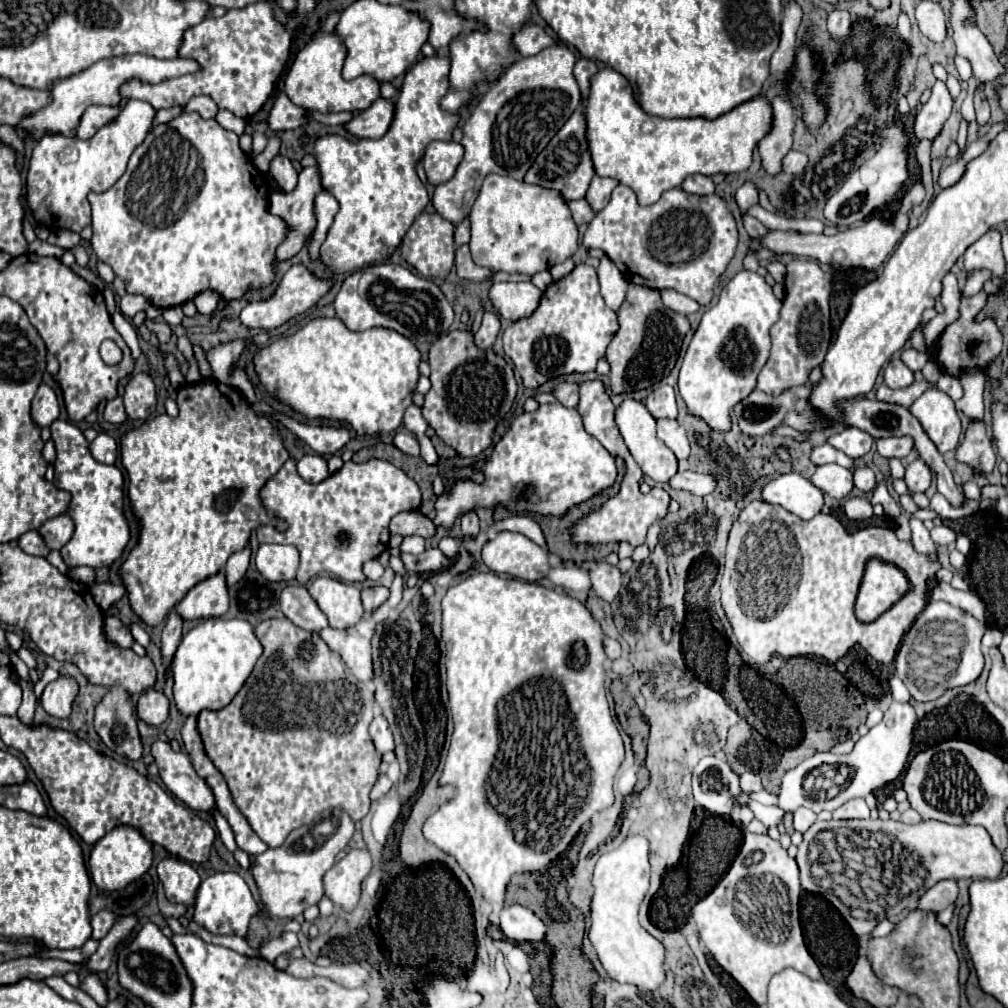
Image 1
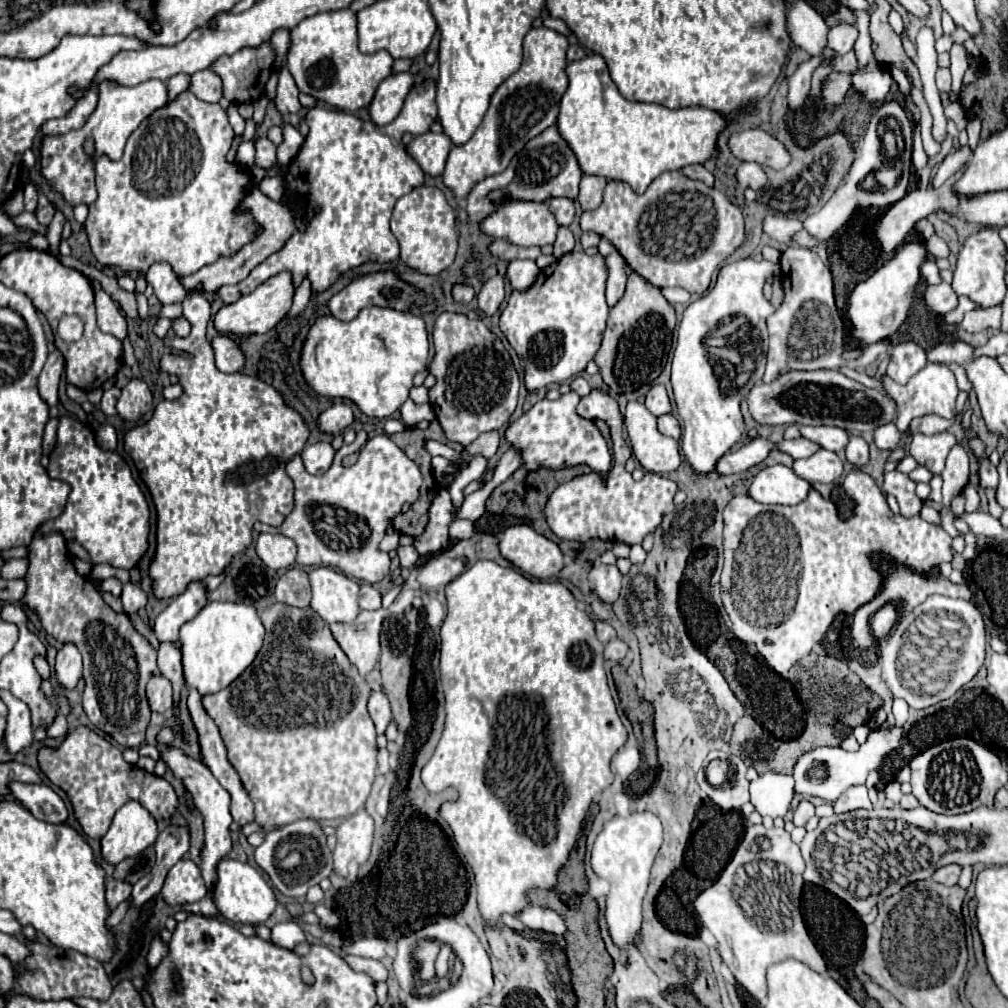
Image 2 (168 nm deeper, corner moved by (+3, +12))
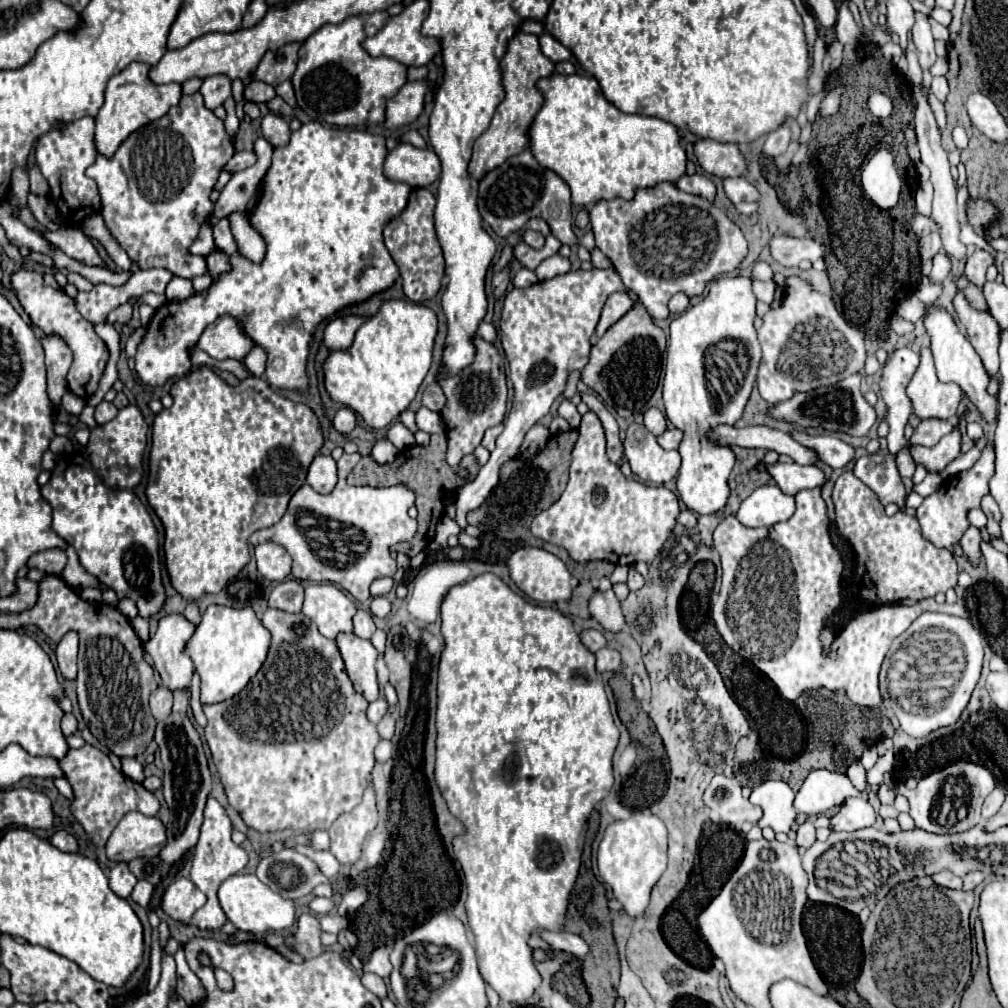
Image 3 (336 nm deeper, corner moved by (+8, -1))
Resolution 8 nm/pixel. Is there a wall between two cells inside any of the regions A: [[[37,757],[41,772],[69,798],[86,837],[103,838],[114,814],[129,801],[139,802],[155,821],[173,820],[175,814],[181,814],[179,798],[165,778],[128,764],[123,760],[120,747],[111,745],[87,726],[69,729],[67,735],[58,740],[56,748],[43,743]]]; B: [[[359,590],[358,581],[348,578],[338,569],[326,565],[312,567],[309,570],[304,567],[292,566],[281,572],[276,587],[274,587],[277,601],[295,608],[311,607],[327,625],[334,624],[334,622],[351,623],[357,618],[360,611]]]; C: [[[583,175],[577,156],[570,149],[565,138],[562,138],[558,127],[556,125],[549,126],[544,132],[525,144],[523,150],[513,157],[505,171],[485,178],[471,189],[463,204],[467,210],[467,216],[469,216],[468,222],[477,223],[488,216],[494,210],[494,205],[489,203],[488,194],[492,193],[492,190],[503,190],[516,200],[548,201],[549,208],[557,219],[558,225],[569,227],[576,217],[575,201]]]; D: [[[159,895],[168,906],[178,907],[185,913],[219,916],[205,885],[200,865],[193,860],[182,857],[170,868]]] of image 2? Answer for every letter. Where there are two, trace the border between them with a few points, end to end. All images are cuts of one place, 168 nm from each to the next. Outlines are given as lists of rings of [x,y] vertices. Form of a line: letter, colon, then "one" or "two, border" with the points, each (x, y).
A: one
B: two, border (308, 570), (307, 577), (311, 588), (310, 606)
C: two, border (575, 199), (565, 196), (554, 196), (548, 201)
D: two, border (208, 894), (197, 901), (182, 903), (178, 907)

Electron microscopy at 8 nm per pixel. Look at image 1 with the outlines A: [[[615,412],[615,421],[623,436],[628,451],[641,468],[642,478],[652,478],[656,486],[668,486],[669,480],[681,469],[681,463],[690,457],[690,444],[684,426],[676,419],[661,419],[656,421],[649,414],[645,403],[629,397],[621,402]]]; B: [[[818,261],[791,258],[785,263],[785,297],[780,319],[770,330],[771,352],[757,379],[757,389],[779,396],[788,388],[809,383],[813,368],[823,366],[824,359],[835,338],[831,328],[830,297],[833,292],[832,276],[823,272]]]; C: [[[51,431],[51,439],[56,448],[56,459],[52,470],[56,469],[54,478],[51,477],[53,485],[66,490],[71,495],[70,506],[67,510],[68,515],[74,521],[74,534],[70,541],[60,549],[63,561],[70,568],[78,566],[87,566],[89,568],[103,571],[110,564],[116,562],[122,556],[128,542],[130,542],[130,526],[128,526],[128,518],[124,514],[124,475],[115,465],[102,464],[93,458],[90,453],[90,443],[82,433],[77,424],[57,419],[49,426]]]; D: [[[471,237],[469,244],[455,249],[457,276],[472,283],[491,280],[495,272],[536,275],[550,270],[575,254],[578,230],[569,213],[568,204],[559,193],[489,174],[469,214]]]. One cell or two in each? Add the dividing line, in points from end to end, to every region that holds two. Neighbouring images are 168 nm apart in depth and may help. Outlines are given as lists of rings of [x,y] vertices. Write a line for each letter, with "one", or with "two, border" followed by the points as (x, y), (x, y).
A: two, border (657, 421), (656, 436), (680, 463)
B: one
C: one
D: two, border (469, 244), (471, 258), (479, 265), (495, 271)

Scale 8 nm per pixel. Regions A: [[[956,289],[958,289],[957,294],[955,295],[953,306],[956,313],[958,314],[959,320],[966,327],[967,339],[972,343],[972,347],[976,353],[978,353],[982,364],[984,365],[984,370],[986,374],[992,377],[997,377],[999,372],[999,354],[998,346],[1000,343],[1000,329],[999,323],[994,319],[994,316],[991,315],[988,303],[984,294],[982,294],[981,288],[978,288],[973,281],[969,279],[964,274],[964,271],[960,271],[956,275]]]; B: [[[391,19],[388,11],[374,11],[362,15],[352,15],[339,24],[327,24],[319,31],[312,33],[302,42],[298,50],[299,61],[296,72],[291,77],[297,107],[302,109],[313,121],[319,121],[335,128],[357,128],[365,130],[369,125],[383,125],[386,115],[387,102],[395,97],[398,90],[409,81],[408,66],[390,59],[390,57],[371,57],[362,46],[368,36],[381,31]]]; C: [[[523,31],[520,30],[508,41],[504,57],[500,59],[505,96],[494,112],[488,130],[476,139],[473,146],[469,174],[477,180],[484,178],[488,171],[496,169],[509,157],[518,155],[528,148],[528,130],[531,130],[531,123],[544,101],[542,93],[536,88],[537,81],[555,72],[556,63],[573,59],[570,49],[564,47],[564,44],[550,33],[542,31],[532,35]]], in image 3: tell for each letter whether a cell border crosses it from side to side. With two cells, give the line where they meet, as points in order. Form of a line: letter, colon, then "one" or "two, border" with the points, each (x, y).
A: two, border (958, 292), (974, 309), (987, 311), (990, 314)
B: one
C: two, border (539, 33), (540, 49), (555, 63)

